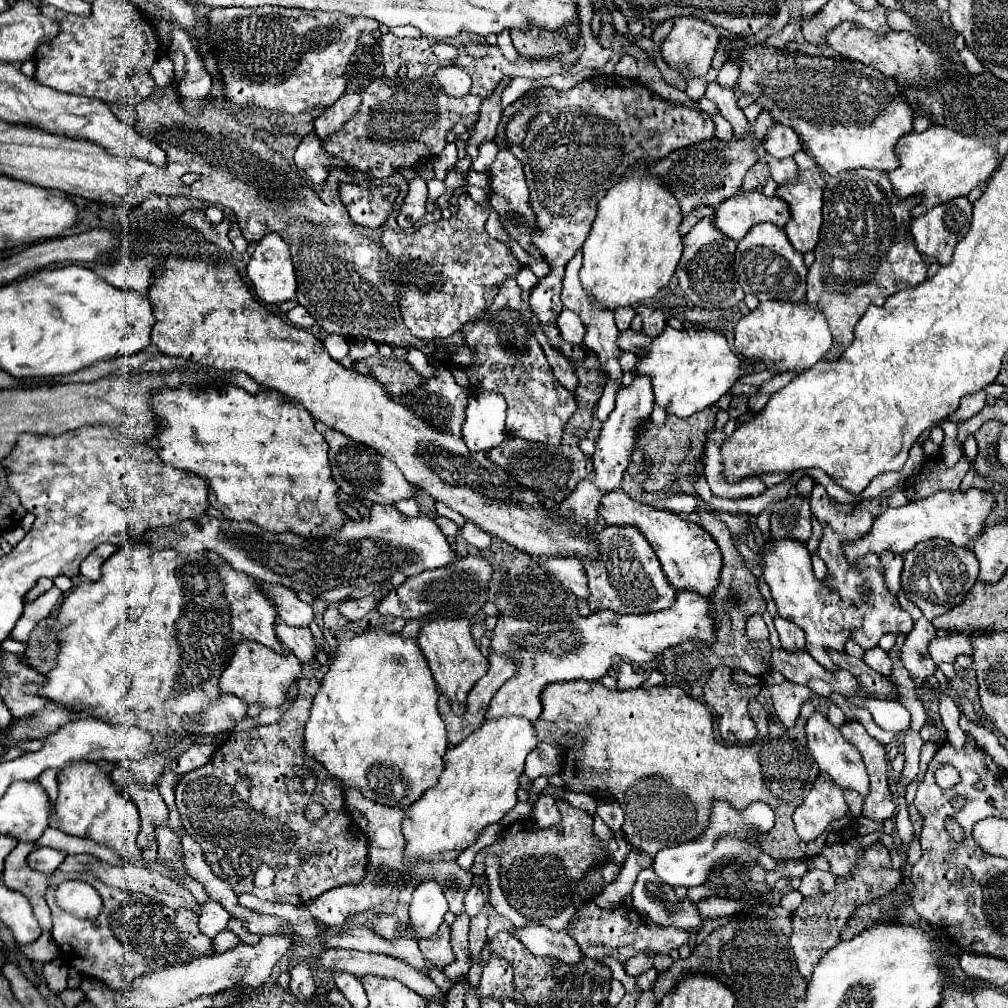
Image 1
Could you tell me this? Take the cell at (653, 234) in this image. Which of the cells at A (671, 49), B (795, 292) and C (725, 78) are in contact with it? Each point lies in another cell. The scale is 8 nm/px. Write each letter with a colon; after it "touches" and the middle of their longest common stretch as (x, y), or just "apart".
A: apart
B: apart
C: apart

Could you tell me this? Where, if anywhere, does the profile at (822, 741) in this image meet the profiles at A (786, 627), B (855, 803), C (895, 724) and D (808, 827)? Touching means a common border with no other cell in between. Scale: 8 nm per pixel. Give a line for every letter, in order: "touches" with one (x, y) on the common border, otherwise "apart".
A: apart
B: touches (855, 790)
C: apart
D: touches (831, 779)

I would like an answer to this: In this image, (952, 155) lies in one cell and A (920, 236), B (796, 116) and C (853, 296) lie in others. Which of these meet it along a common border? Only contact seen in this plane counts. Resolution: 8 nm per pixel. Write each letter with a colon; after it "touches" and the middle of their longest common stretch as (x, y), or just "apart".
A: touches (938, 204)
B: touches (894, 152)
C: touches (905, 197)

